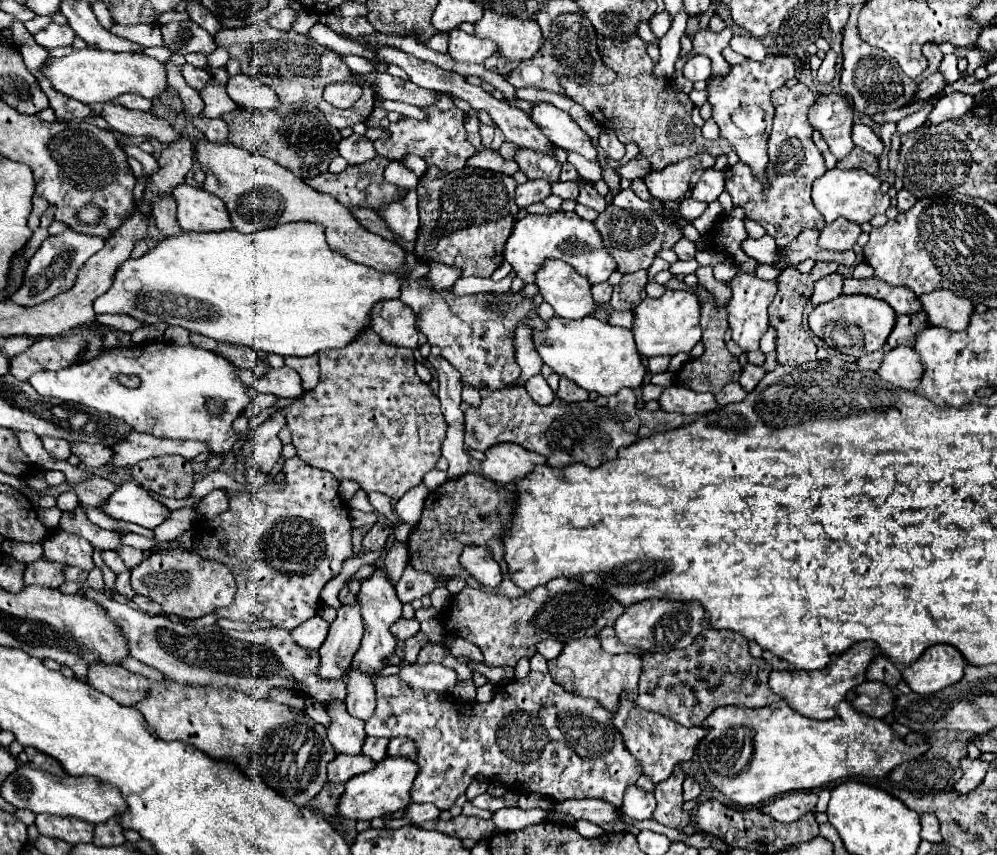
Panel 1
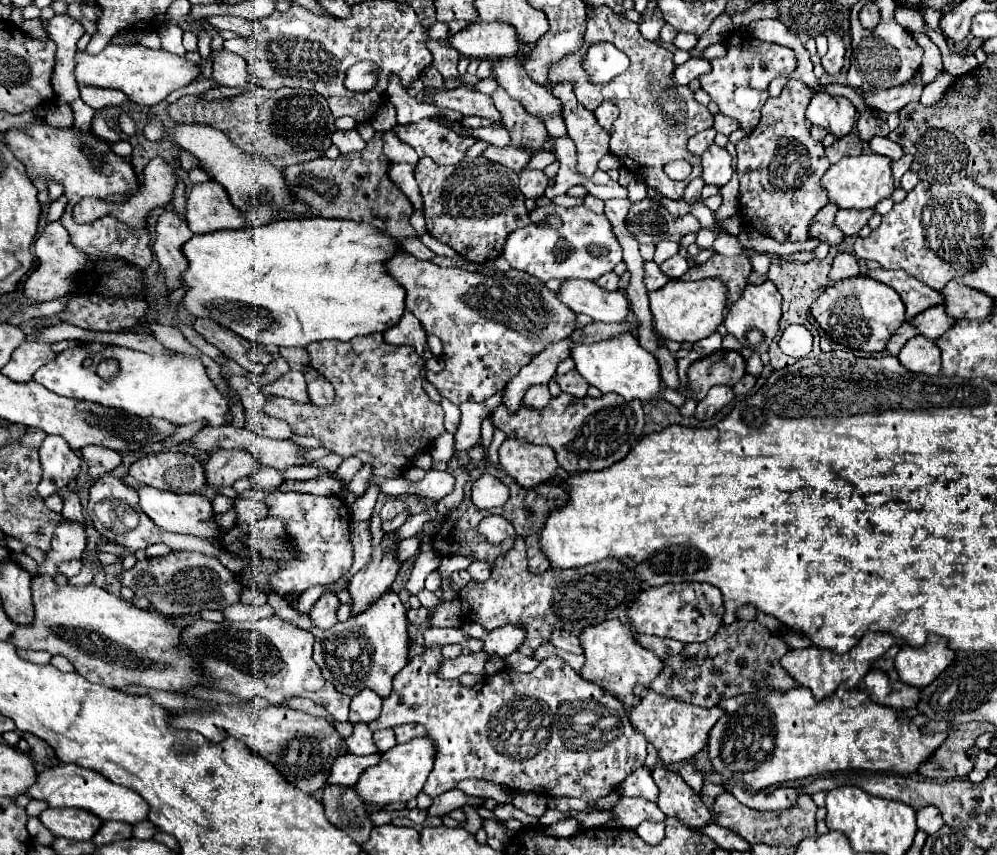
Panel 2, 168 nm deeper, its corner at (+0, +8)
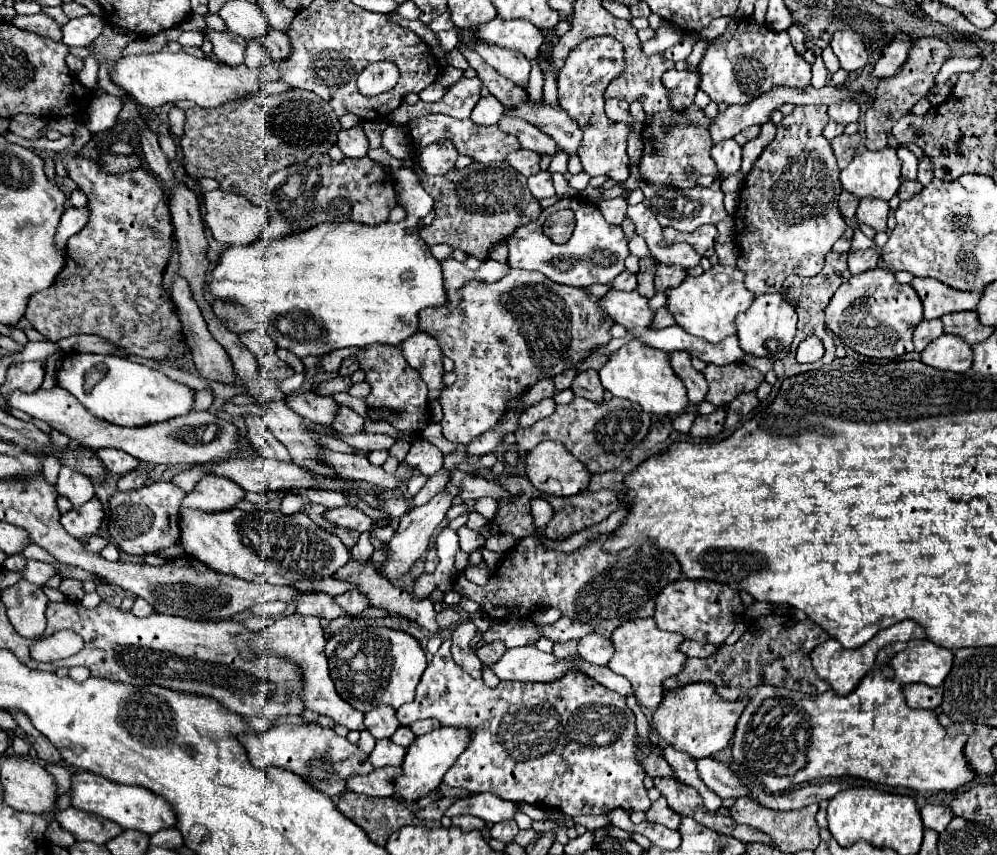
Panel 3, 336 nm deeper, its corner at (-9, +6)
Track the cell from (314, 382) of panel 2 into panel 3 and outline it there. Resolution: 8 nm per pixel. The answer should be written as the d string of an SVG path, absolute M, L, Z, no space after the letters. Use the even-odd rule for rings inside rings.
M341 407L341 413L337 413L337 421L333 421L333 429L343 435L363 433L365 431L365 419L351 411L349 407Z

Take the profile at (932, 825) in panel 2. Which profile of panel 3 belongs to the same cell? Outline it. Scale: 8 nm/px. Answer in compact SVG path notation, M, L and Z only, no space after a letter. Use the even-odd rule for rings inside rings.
M925 805L921 809L921 817L923 817L923 823L927 829L941 833L953 819L953 811L947 805Z

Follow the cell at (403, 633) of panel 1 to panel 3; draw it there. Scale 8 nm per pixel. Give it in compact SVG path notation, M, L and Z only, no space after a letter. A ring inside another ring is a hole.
M445 607L439 615L437 615L437 623L441 629L449 629L453 625L457 625L461 621L461 613L453 607Z

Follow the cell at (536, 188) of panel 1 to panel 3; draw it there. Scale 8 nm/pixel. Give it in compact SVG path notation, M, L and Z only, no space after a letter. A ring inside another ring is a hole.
M539 171L539 173L531 175L529 177L529 191L535 199L553 197L555 189L553 189L553 181L551 181L551 173L549 171Z

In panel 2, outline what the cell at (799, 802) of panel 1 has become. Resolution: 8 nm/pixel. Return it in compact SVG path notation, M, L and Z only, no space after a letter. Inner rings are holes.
M726 783L726 791L730 791L742 805L758 811L782 811L796 805L796 799L802 795L798 787L776 787L760 793L752 793L736 783Z

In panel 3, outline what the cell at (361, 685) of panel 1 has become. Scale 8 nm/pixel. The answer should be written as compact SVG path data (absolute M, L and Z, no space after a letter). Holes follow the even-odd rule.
M379 705L377 709L365 713L365 727L375 739L389 739L399 727L395 709L387 709L387 705Z

